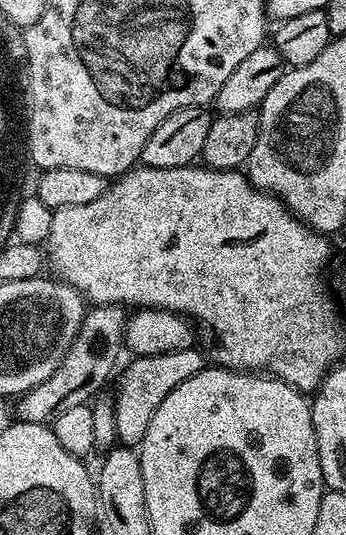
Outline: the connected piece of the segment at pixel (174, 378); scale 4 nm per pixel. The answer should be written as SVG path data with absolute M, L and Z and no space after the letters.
M195 347L184 351L168 351L168 355L134 357L131 362L123 373L121 370L117 374L116 381L124 389L116 396L114 410L118 441L126 447L138 447L148 431L148 423L152 423L156 407L160 407L160 403L164 403L170 392L184 383L184 379L192 379L192 375L200 375L200 371L208 368L208 358L201 348Z

